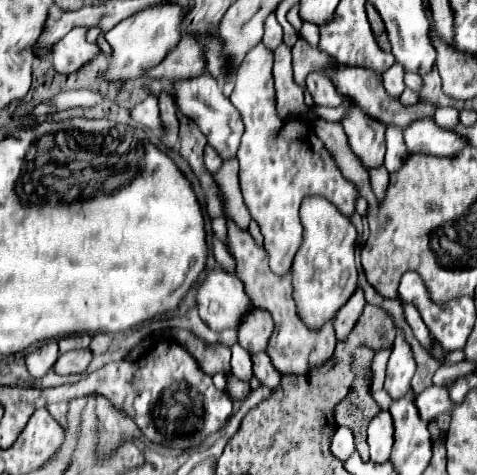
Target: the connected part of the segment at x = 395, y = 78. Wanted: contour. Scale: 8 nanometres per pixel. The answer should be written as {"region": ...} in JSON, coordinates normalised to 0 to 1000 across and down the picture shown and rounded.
{"region":[[[826,133],[801,162],[805,162],[805,183],[813,192],[813,200],[826,200],[826,204],[839,204],[843,192],[847,192],[847,154],[851,145],[839,137],[839,133]]]}

